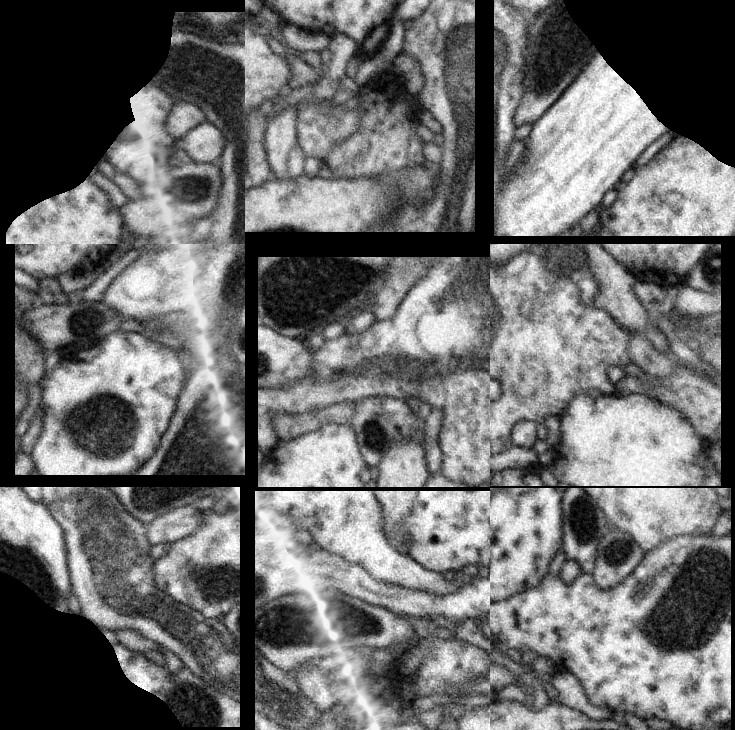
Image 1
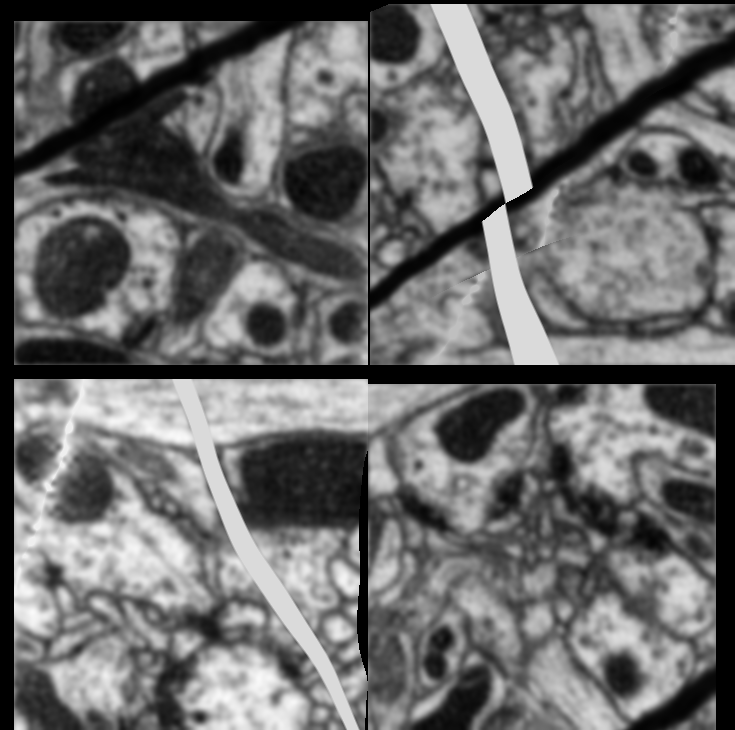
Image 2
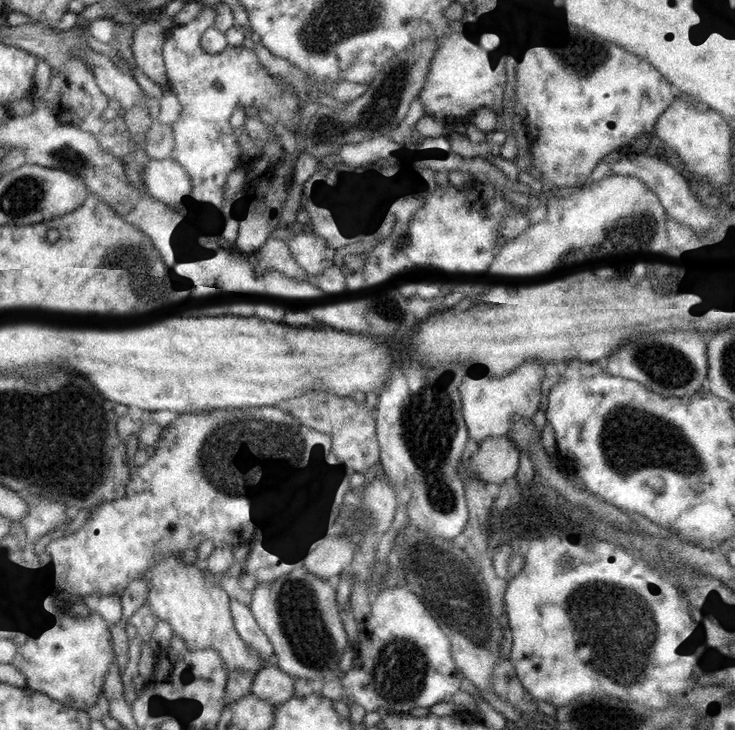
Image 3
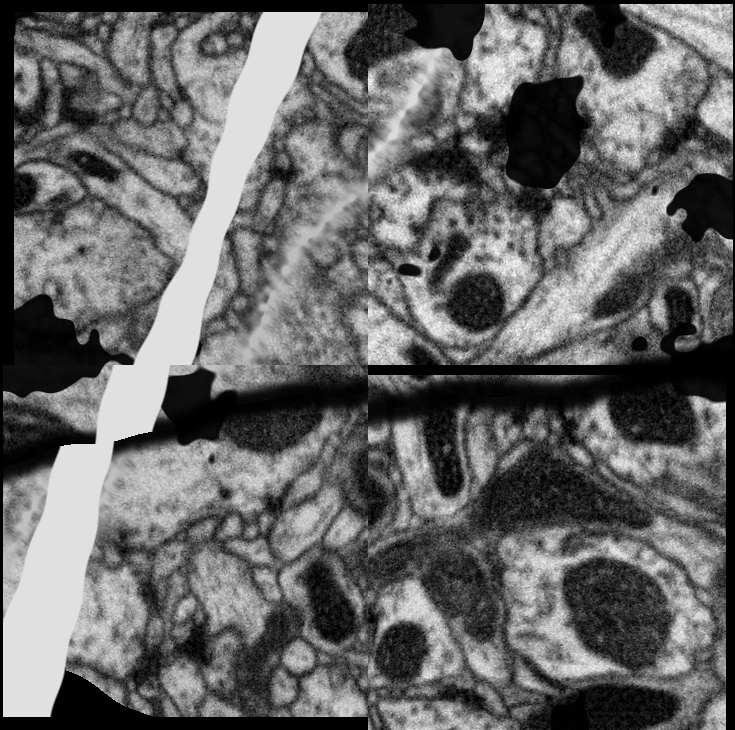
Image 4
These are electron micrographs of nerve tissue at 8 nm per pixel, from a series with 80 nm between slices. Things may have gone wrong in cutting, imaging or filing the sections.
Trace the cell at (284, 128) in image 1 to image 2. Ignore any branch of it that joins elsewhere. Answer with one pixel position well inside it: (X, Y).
(31, 603)

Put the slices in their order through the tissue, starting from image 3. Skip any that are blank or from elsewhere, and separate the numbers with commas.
3, 4, 2, 1

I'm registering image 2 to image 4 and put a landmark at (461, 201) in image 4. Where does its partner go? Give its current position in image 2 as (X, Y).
(635, 576)

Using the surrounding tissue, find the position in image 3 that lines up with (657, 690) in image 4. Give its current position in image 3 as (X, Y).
(640, 703)

